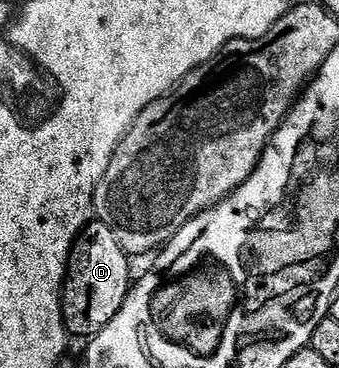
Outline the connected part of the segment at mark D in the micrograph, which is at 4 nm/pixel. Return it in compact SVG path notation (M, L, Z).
M86 224L69 253L69 267L65 269L61 294L61 319L65 321L65 331L70 337L98 336L107 322L119 314L131 287L129 264L130 257L125 255L117 235L106 224Z

